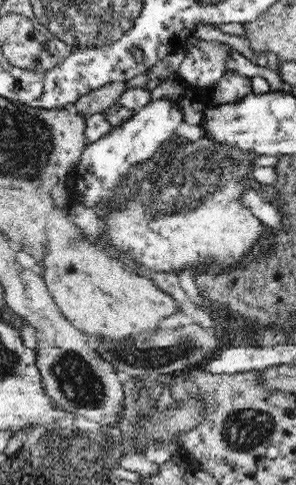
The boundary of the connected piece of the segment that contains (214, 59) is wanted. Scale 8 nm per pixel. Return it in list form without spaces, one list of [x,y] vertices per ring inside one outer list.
[[[191,35],[186,41],[184,60],[181,62],[177,75],[189,84],[189,87],[211,87],[228,69],[229,46],[221,42],[204,41]]]

